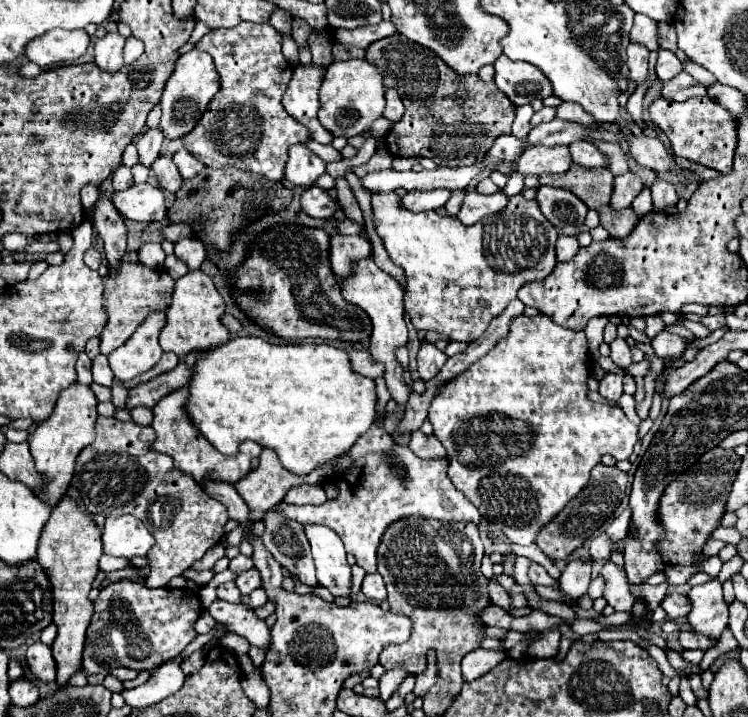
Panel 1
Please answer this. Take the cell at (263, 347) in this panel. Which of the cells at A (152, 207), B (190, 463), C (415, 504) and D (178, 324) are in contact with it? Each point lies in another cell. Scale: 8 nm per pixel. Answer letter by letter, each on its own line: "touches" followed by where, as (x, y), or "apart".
A: apart
B: touches (207, 438)
C: touches (359, 437)
D: touches (223, 343)

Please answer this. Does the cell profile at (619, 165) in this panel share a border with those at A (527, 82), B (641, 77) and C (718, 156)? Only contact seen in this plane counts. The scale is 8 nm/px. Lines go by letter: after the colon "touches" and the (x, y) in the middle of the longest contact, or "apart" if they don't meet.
A: apart
B: apart
C: apart

